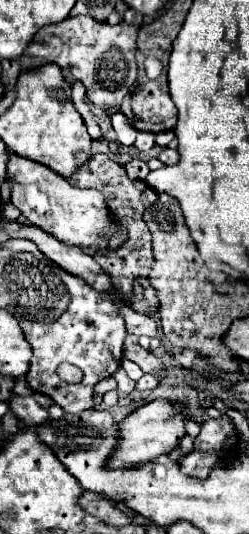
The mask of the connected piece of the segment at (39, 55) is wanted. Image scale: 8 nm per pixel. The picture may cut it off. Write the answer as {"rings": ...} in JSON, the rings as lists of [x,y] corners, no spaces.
{"rings":[[[90,16],[66,18],[64,22],[50,24],[36,32],[28,50],[24,50],[20,64],[24,70],[36,68],[46,62],[60,64],[64,78],[68,82],[82,80],[88,92],[88,98],[98,108],[120,108],[124,96],[132,90],[138,74],[136,66],[136,36],[138,28],[120,22],[108,26],[106,22],[96,22]]]}

